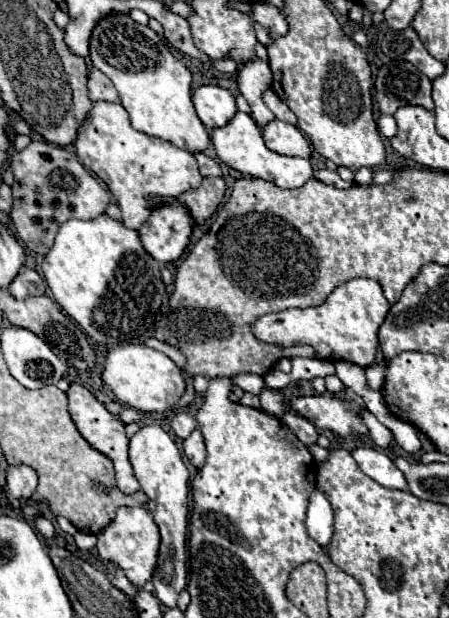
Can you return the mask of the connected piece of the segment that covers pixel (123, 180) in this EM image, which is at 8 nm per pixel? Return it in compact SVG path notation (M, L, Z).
M93 103L87 119L77 131L75 153L89 171L107 183L123 211L123 225L129 229L139 229L149 219L151 205L147 195L177 197L183 191L197 189L203 181L193 153L175 147L165 139L135 131L121 103Z

